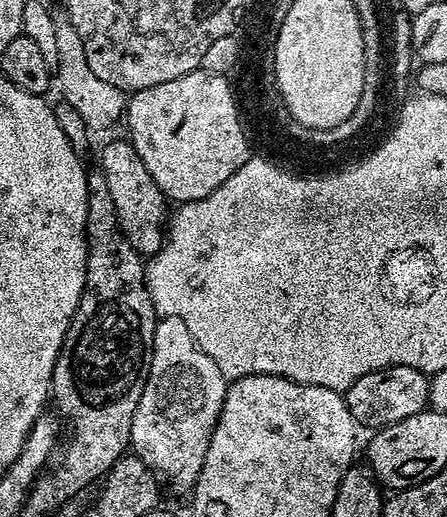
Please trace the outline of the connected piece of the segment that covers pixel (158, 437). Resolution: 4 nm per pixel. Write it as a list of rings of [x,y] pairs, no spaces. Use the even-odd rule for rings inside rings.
[[[161,317],[153,332],[145,386],[135,419],[131,419],[129,443],[136,457],[164,480],[166,477],[177,493],[188,494],[197,483],[226,388],[227,378],[195,343],[187,323],[178,317]]]

